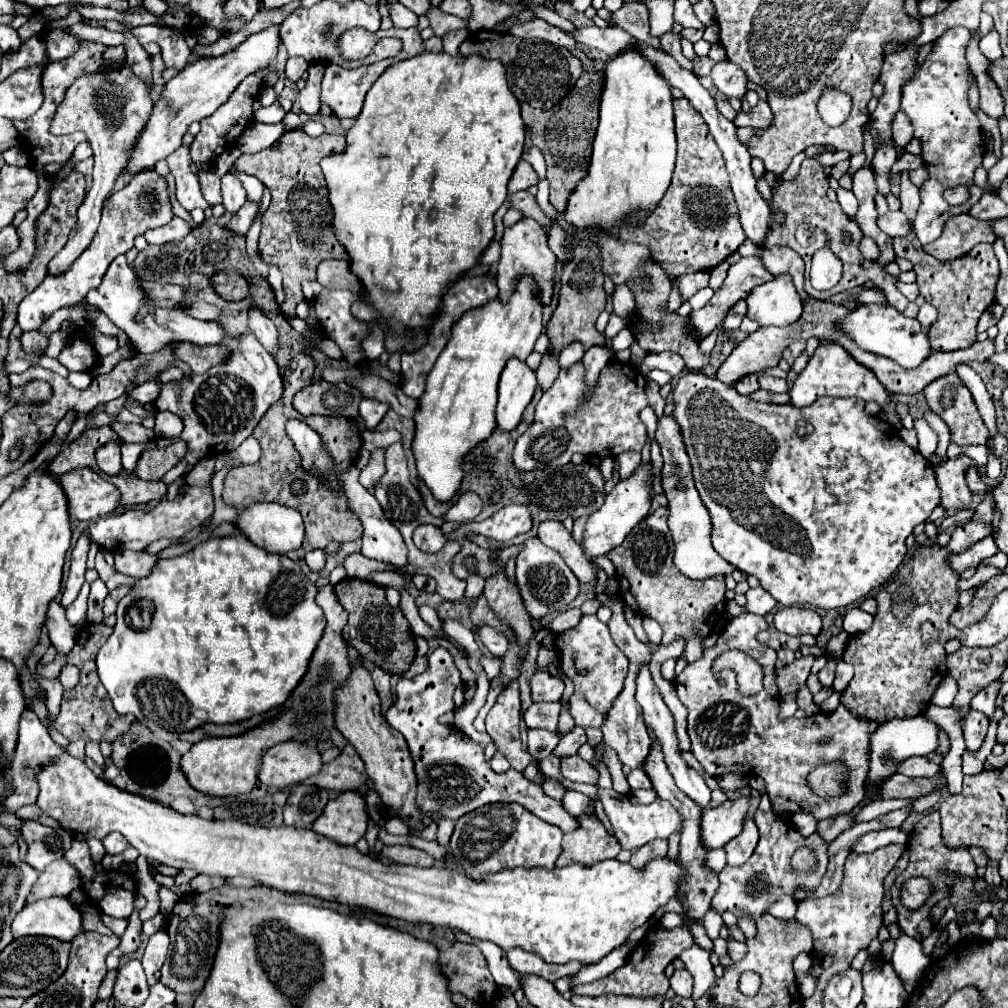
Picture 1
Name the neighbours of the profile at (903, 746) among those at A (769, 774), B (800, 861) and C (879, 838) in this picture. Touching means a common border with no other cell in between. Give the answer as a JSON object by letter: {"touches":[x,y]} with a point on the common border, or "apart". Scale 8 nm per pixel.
{"A":{"touches":[867,763]},"B":"apart","C":"apart"}

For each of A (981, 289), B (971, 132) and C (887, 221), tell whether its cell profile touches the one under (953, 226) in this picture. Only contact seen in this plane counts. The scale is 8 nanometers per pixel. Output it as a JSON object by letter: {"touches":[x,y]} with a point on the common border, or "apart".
{"A":{"touches":[956,258]},"B":{"touches":[943,227]},"C":"apart"}

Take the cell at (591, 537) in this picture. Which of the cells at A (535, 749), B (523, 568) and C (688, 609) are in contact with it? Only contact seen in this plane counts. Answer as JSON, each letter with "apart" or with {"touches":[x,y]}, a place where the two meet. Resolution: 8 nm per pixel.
{"A":"apart","B":"apart","C":{"touches":[620,544]}}

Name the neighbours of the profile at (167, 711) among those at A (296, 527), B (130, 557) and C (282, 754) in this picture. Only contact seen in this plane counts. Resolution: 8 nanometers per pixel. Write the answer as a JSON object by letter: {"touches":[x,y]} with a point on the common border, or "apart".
{"A":{"touches":[260,546]},"B":{"touches":[151,572]},"C":"apart"}

